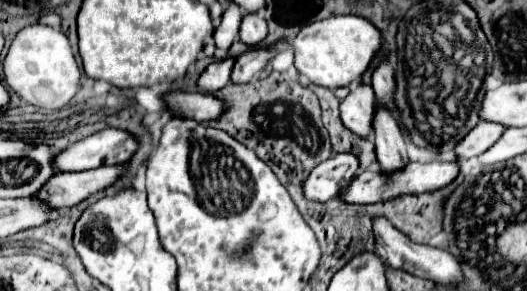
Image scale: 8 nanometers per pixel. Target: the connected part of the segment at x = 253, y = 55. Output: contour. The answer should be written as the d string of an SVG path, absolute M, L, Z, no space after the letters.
M286 43L284 45L278 45L274 49L250 49L248 53L240 55L236 61L234 61L234 67L232 67L232 75L230 75L230 81L232 83L250 83L250 79L260 73L264 69L264 65L280 51L286 49Z

